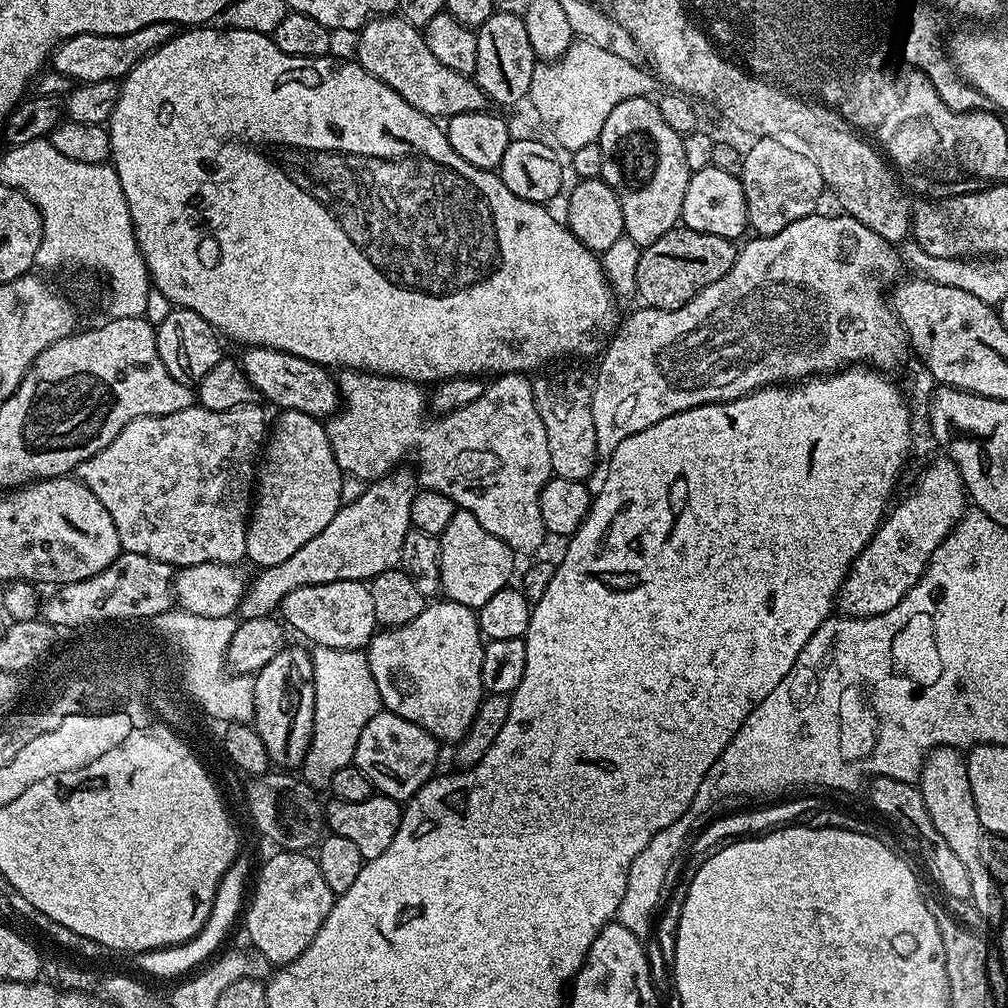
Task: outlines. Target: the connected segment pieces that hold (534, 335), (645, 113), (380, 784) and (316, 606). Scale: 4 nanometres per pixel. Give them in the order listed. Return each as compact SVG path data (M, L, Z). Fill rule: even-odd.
M192 26L192 27L189 27L189 28L188 28L188 29L187 29L187 30L184 30L184 31L181 31L181 32L180 32L180 33L179 33L179 34L177 34L177 35L175 35L175 36L173 36L173 37L172 37L172 40L171 40L171 41L170 41L170 42L166 42L166 43L165 43L165 44L164 44L164 45L163 45L163 46L161 46L161 47L160 47L160 48L159 48L159 49L158 49L158 50L154 50L154 51L153 51L153 52L152 52L152 53L151 53L151 54L150 54L150 55L149 55L149 56L147 56L147 57L146 57L146 58L142 58L142 62L138 62L138 63L137 63L137 64L135 64L135 65L134 65L134 67L132 67L132 69L131 69L131 70L130 70L130 74L129 74L129 75L128 75L128 76L126 76L126 77L124 77L124 79L123 79L123 80L121 80L121 81L119 81L119 86L120 86L120 93L119 93L119 94L118 94L118 102L117 102L117 103L116 103L116 105L115 105L115 106L114 106L114 110L113 110L113 111L112 111L112 116L111 116L111 117L110 117L110 119L109 119L109 120L108 120L108 123L107 123L107 125L106 125L106 127L107 127L107 130L108 130L108 137L109 137L109 138L110 138L110 146L111 146L111 147L112 147L112 158L111 158L111 161L110 161L110 163L111 163L111 165L112 165L112 167L113 167L113 168L115 168L115 170L116 170L116 173L117 173L117 174L118 174L118 178L119 178L119 179L120 179L120 185L121 185L121 186L122 186L122 194L126 194L126 206L130 206L130 218L131 218L131 219L132 219L132 225L133 225L133 226L134 226L134 234L135 234L135 235L136 235L136 241L137 241L137 242L138 242L138 246L139 246L139 247L140 247L140 253L142 253L142 255L143 255L143 256L144 256L144 261L145 261L145 262L146 262L146 266L147 266L147 267L148 267L148 275L149 275L149 277L150 277L150 279L151 279L151 281L152 281L152 286L153 286L153 289L155 289L155 291L156 291L156 292L157 292L157 293L159 293L159 295L160 295L160 292L161 292L161 294L162 294L162 295L164 295L164 296L165 296L165 298L166 298L166 299L168 299L168 300L169 300L169 302L170 302L170 303L169 303L169 305L172 305L172 306L175 306L175 307L178 307L178 308L189 308L189 309L190 309L190 310L194 310L194 314L202 314L202 318L206 318L206 322L210 322L210 326L211 326L211 327L212 327L212 328L214 328L214 329L216 329L216 331L217 331L217 333L219 333L219 335L220 335L220 336L221 336L221 337L224 337L224 338L227 338L227 336L229 336L229 338L230 338L230 339L232 339L232 340L237 340L237 342L238 342L238 343L240 343L240 346L251 346L251 347L254 347L254 348L273 348L273 349L274 349L274 350L280 350L280 351L282 351L282 352L285 352L285 353L286 353L286 354L294 354L294 355L295 355L295 356L297 356L297 357L298 357L298 358L306 358L306 359L307 359L307 360L309 360L309 361L310 361L310 362L314 362L314 363L315 363L315 364L323 364L323 365L324 365L324 367L325 367L325 368L327 368L327 369L329 369L329 370L355 370L355 371L358 371L358 372L376 372L376 373L377 373L377 374L379 374L379 376L397 376L397 377L398 377L398 378L402 378L402 379L403 379L403 380L407 380L407 381L409 381L409 382L415 382L415 383L416 383L416 384L417 384L417 385L420 385L420 386L425 386L425 385L424 385L424 384L428 384L428 383L429 383L429 384L428 384L428 385L431 385L431 384L432 384L432 383L433 383L433 382L439 382L439 381L442 381L442 380L453 380L453 378L455 378L455 376L474 376L474 377L477 377L477 378L480 378L480 377L483 377L483 376L484 376L484 375L485 375L485 374L484 374L484 373L483 373L483 372L492 372L492 373L491 373L491 374L532 374L532 373L535 373L535 372L536 372L536 371L537 371L537 370L540 370L540 369L536 369L536 370L535 370L535 368L540 368L540 367L542 367L542 366L543 366L543 364L544 364L544 363L546 363L546 362L547 362L547 360L560 360L560 359L562 359L562 358L563 358L563 356L592 356L592 355L594 355L594 356L593 356L593 357L595 357L595 356L596 356L596 355L597 355L597 353L599 353L599 352L600 352L600 351L601 351L601 349L603 349L603 348L604 348L604 347L605 347L605 345L607 345L607 344L608 344L608 342L609 342L609 340L610 340L610 337L611 337L611 336L612 336L612 335L613 335L613 333L615 333L615 332L616 332L616 331L617 331L617 328L618 328L618 325L619 325L619 324L620 324L620 323L621 323L621 320L622 320L622 316L619 316L619 314L618 314L618 313L616 313L616 300L617 300L617 297L616 297L616 296L615 296L615 295L614 295L614 293L613 293L613 290L612 290L612 285L611 285L611 283L610 283L610 281L609 281L609 279L608 279L608 276L607 276L607 275L606 275L606 274L605 274L605 273L604 273L604 266L603 266L603 263L602 263L602 260L601 260L601 257L600 257L600 256L599 256L599 255L597 255L597 253L595 253L595 252L591 252L591 250L589 250L589 249L588 249L588 248L587 248L587 247L586 247L586 246L582 246L582 242L578 242L578 238L574 238L574 234L573 234L573 233L572 233L572 232L571 232L571 230L569 230L569 228L568 228L568 225L567 225L567 223L564 223L564 222L561 222L561 221L560 221L560 224L559 224L559 222L558 222L558 221L556 221L556 220L555 220L555 218L554 218L554 217L552 217L552 216L551 216L551 214L550 214L550 213L548 213L548 211L549 211L549 209L548 209L548 208L547 208L547 207L545 207L545 205L542 205L542 204L535 204L535 203L534 203L534 202L526 202L526 201L525 201L525 200L523 200L523 199L522 199L522 198L518 198L518 194L510 194L510 190L506 190L506 182L502 182L502 178L501 178L501 177L500 177L500 176L499 176L499 175L498 175L498 174L497 174L497 173L496 173L496 172L495 172L495 171L492 171L492 170L489 170L489 169L487 169L487 168L479 168L479 167L478 167L478 166L470 166L470 162L466 162L466 158L458 158L458 154L454 154L454 146L450 146L450 142L449 142L449 141L448 141L448 133L447 133L447 131L445 131L445 129L444 129L444 128L443 128L443 127L441 127L441 125L440 125L440 128L439 128L439 126L438 126L438 125L436 125L436 124L439 124L439 123L437 123L437 121L436 121L436 120L435 120L435 119L433 119L433 117L431 117L431 116L427 116L427 115L426 115L426 114L422 114L422 110L414 110L414 106L410 106L410 102L406 102L406 101L405 101L405 100L404 100L404 99L403 99L403 98L402 98L402 94L398 94L398 93L397 93L397 92L395 92L395 91L394 91L394 90L390 90L390 86L386 86L386 82L382 82L382 81L381 81L381 80L379 80L379 79L378 79L378 78L374 78L374 74L370 74L370 73L369 73L369 72L367 72L367 70L365 70L365 69L364 69L364 67L363 67L363 66L361 66L361 65L360 65L360 64L359 64L359 63L358 63L358 62L357 62L357 61L356 61L356 60L355 60L355 59L352 59L352 58L349 58L349 60L335 60L335 58L334 58L334 57L335 57L335 55L332 55L332 54L329 54L329 55L326 55L326 56L320 56L320 57L294 57L294 56L291 56L291 55L290 55L290 54L286 54L286 53L283 53L283 52L282 52L282 50L280 50L280 49L279 49L279 48L278 48L278 46L277 46L277 45L276 45L276 44L275 44L275 43L274 43L274 41L273 41L273 40L272 40L272 38L271 38L271 35L268 35L268 34L265 34L265 33L263 33L263 32L255 32L255 31L254 31L254 30L238 30L238 29L237 29L237 28L229 28L229 27L227 27L227 26L219 26L219 27L220 27L220 28L212 28L212 27L216 27L216 26Z
M647 96L619 102L610 111L599 137L602 170L599 179L614 190L622 206L624 235L638 245L653 244L681 223L689 171L681 133L662 122L660 105Z
M382 710L366 722L362 734L358 734L358 746L354 750L354 763L366 778L370 778L373 789L391 800L406 802L437 771L436 759L441 745L422 726L402 718L398 714Z
M363 580L326 582L318 586L302 586L298 590L290 590L278 612L291 631L293 628L294 631L301 632L306 639L313 640L313 645L322 648L359 652L367 649L378 631L374 614L374 594Z

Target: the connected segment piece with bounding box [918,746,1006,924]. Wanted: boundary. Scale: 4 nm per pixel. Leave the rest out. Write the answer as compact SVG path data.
M937 746L924 757L924 766L920 769L918 787L926 802L926 810L930 814L930 822L934 822L934 830L942 834L942 838L950 845L950 850L958 854L962 866L966 866L966 875L970 877L970 894L968 900L977 917L993 924L1005 919L1004 896L1001 885L982 866L982 858L978 858L978 846L982 842L985 830L978 822L978 806L974 806L974 794L970 794L970 778L965 753L960 748Z

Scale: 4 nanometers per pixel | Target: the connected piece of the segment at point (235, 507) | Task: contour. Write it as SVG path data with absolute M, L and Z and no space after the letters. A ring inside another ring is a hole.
M255 403L246 404L242 408L215 412L206 410L199 406L193 406L186 410L178 410L178 414L166 414L165 416L143 416L134 418L98 454L94 454L89 460L83 462L74 469L76 479L83 482L106 506L110 518L114 520L115 529L118 530L120 547L125 552L143 554L146 557L154 558L156 561L166 562L174 568L188 567L190 565L202 564L231 564L237 565L238 561L245 559L246 534L248 533L248 518L251 513L252 499L254 496L254 481L258 475L258 457L262 452L262 445L266 440L266 420L264 424L264 412L256 408Z

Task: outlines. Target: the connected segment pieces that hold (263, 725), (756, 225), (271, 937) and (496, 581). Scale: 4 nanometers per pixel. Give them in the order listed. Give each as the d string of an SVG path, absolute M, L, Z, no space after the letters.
M284 647L278 655L270 658L260 672L255 673L253 706L254 727L266 742L268 759L284 770L296 770L303 765L304 755L312 745L314 722L314 670L312 653L306 647Z
M759 137L752 144L745 151L743 170L740 175L743 192L746 194L749 227L757 235L772 236L799 218L811 216L817 211L816 206L820 196L825 191L824 179L811 155L799 149L796 151L790 148L786 145L789 143L782 141L779 137Z
M276 850L261 868L259 865L258 875L250 892L250 903L243 917L244 924L248 927L248 936L252 939L251 947L269 965L283 966L294 962L302 954L302 950L306 950L306 946L314 942L314 934L318 934L322 922L326 922L326 914L330 914L333 899L334 893L330 886L326 886L322 870L308 852Z
M457 509L448 527L438 539L441 593L447 599L478 610L498 590L511 583L510 578L517 560L516 553L501 539L483 530L482 524L474 514Z

